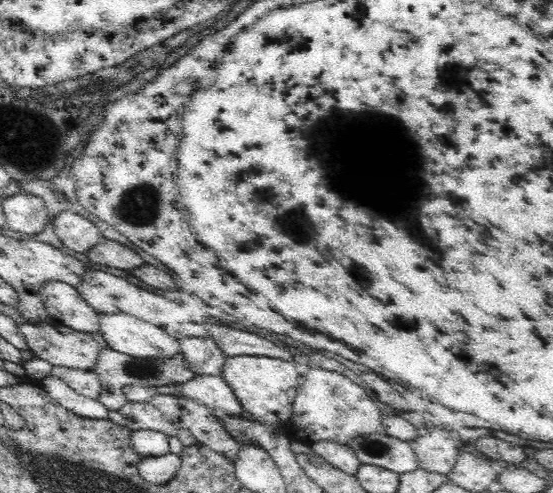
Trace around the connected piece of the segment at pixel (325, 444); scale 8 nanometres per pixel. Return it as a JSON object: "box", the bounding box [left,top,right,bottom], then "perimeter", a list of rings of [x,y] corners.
{"box":[312,441,360,476],"perimeter":[[[318,441],[312,446],[312,451],[323,457],[346,474],[356,476],[360,465],[360,459],[348,445],[335,441]]]}

